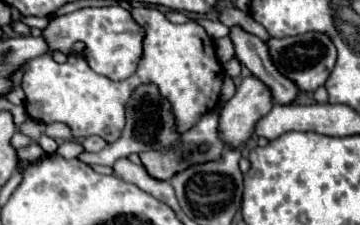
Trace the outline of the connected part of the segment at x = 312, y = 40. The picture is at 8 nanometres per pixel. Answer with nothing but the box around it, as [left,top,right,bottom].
[265,33,337,91]

